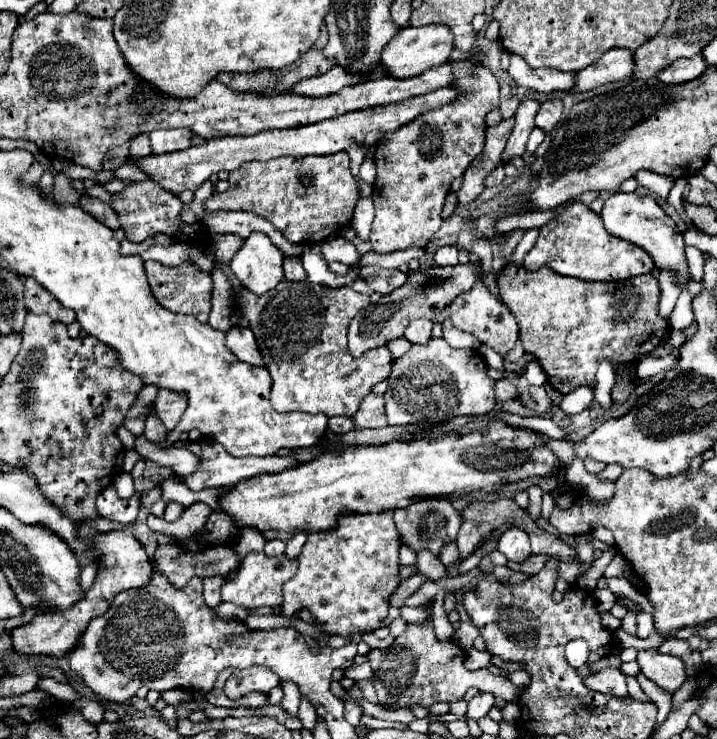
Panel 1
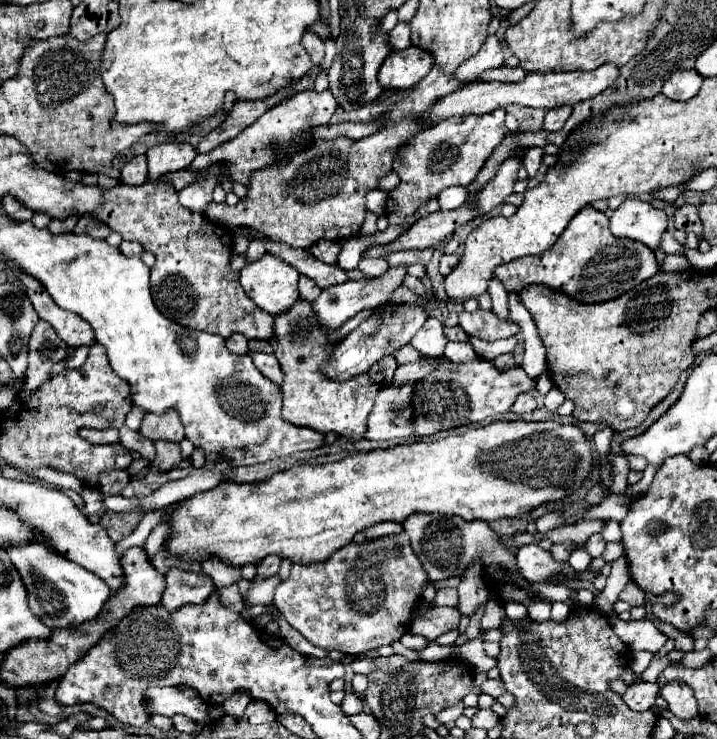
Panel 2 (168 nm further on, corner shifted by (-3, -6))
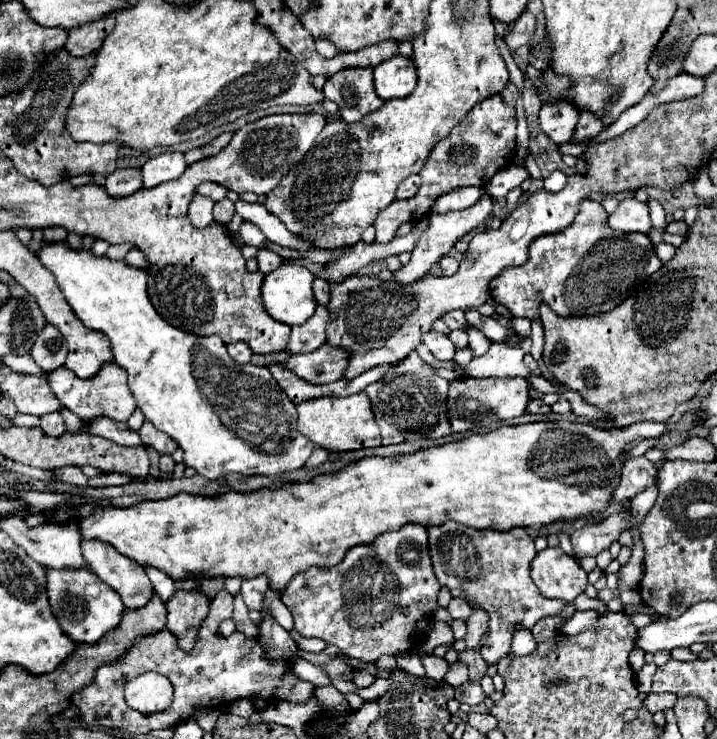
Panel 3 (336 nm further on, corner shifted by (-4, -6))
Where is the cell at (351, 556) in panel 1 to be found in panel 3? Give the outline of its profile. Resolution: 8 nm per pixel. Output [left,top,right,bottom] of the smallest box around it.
[280,524,440,662]

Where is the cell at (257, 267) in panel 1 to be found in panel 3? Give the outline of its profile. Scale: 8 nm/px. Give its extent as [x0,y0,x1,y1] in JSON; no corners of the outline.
[262,262,316,326]

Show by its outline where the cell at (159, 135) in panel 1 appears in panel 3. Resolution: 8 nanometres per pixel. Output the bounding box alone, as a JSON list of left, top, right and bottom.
[142,152,188,188]

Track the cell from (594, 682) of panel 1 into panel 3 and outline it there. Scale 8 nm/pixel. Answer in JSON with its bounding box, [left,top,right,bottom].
[644,692,676,712]

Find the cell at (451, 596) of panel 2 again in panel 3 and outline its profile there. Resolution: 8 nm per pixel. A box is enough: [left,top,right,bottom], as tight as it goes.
[448,598,470,620]

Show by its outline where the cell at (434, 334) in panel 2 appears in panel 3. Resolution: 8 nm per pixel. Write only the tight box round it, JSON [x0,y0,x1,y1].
[422,330,456,362]

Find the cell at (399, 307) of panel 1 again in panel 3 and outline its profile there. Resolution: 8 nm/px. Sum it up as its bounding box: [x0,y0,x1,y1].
[284,344,348,384]

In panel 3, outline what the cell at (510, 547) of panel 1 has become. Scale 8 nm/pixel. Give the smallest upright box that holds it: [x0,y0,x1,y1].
[530,548,588,602]

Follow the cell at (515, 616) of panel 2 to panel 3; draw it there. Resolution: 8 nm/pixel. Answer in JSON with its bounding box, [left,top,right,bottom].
[512,630,536,656]

